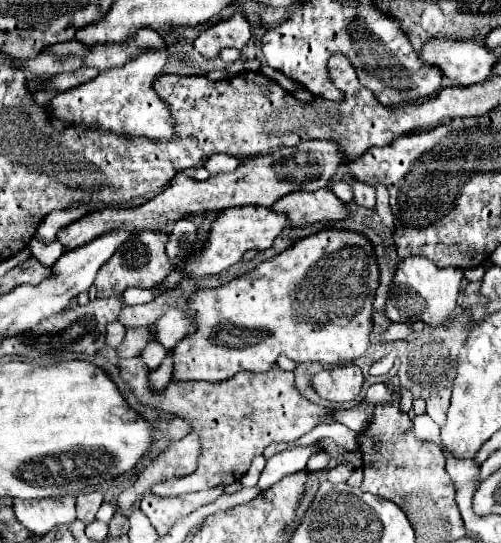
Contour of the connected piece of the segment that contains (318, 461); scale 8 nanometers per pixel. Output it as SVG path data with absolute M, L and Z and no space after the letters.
M325 451L313 453L313 455L311 455L311 459L309 459L309 463L307 463L307 469L309 469L309 471L319 471L319 469L325 469L325 467L329 467L329 461L331 461L329 453L325 453Z

